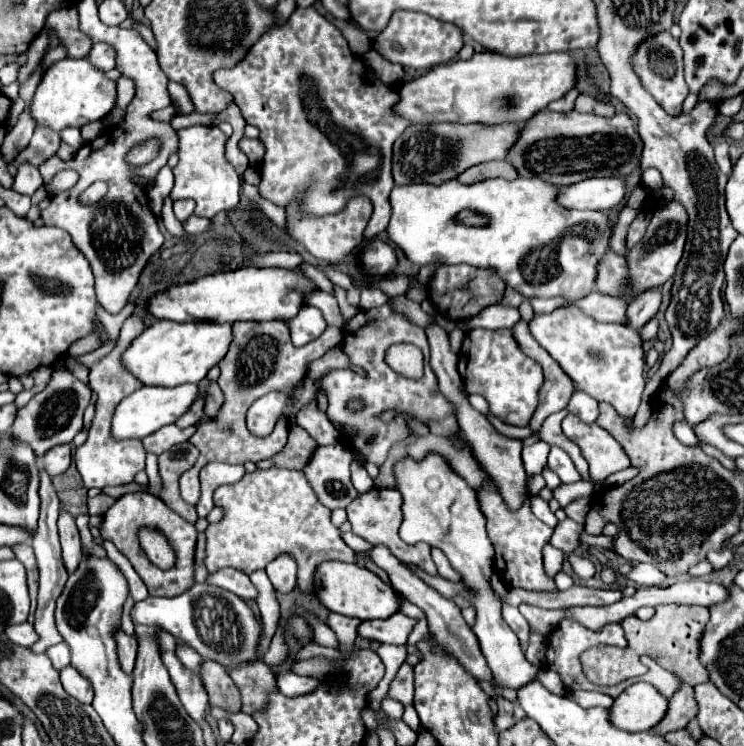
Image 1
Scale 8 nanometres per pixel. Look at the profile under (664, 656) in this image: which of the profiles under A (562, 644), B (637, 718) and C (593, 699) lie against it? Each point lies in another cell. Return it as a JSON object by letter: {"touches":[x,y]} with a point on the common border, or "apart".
{"A":{"touches":[624,634]},"B":"apart","C":"apart"}

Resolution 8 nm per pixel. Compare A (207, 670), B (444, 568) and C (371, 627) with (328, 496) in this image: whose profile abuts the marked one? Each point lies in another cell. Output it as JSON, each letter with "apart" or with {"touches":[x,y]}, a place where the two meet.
{"A":"apart","B":"apart","C":"apart"}

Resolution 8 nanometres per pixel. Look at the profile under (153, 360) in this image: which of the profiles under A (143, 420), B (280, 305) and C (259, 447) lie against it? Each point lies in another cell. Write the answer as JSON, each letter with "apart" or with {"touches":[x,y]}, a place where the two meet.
{"A":{"touches":[172,386]},"B":{"touches":[195,320]},"C":{"touches":[229,346]}}

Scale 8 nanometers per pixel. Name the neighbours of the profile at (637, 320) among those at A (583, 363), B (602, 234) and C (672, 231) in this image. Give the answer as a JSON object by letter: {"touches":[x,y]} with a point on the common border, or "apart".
{"A":{"touches":[632,327]},"B":"apart","C":{"touches":[647,288]}}

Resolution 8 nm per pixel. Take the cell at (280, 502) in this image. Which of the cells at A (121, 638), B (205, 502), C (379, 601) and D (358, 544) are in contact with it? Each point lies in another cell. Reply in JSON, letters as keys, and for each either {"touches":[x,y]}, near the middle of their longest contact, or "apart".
{"A":"apart","B":{"touches":[225,484]},"C":{"touches":[325,562]},"D":{"touches":[347,544]}}

